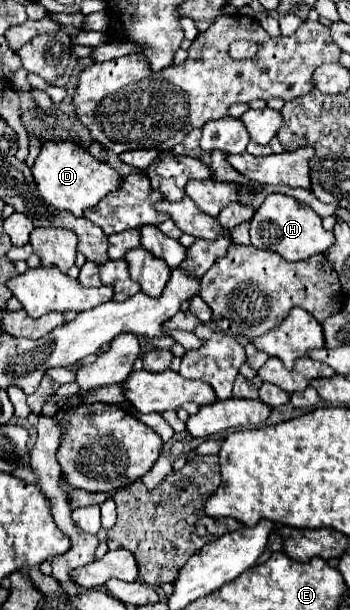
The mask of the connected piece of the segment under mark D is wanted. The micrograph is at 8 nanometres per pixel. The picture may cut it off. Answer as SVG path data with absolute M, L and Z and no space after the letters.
M48 141L32 167L34 181L46 203L60 211L70 211L74 217L84 217L84 211L98 205L110 191L116 191L122 177L108 165L94 159L72 141Z

